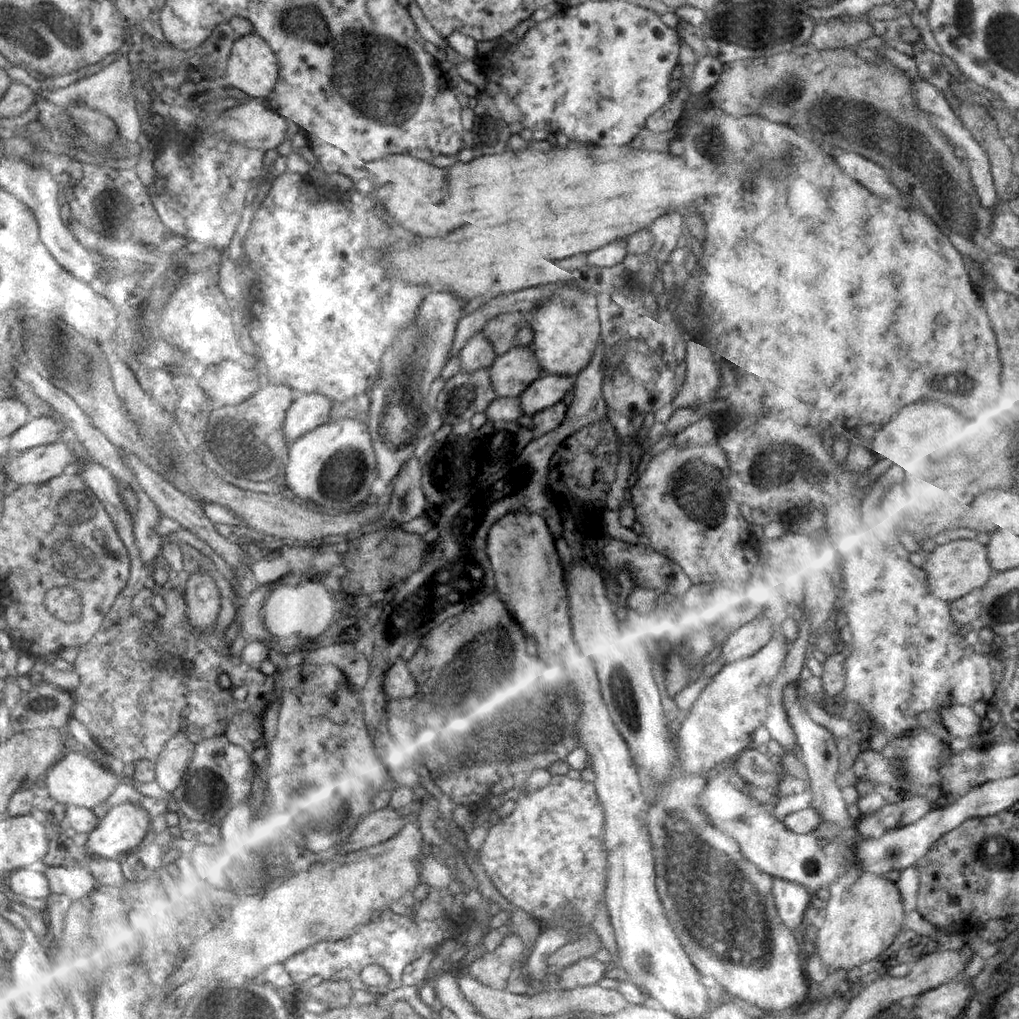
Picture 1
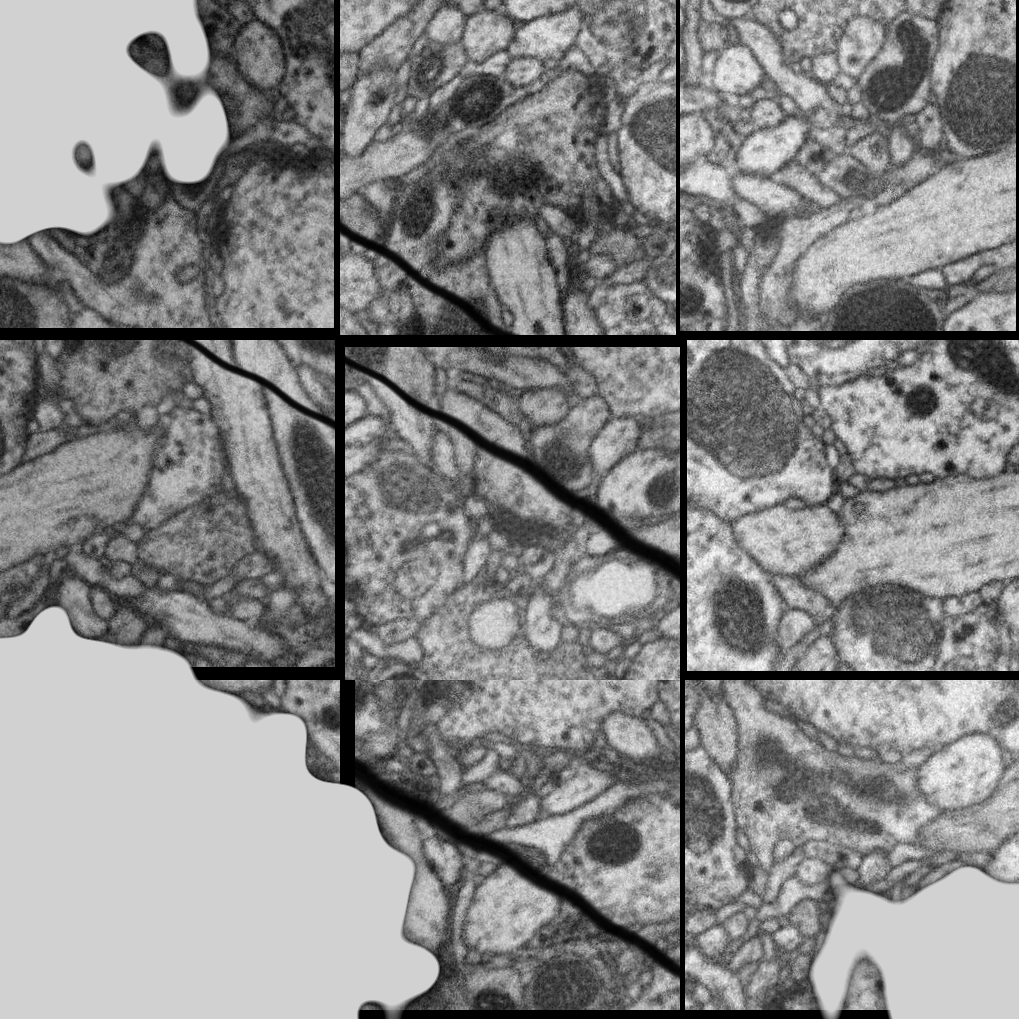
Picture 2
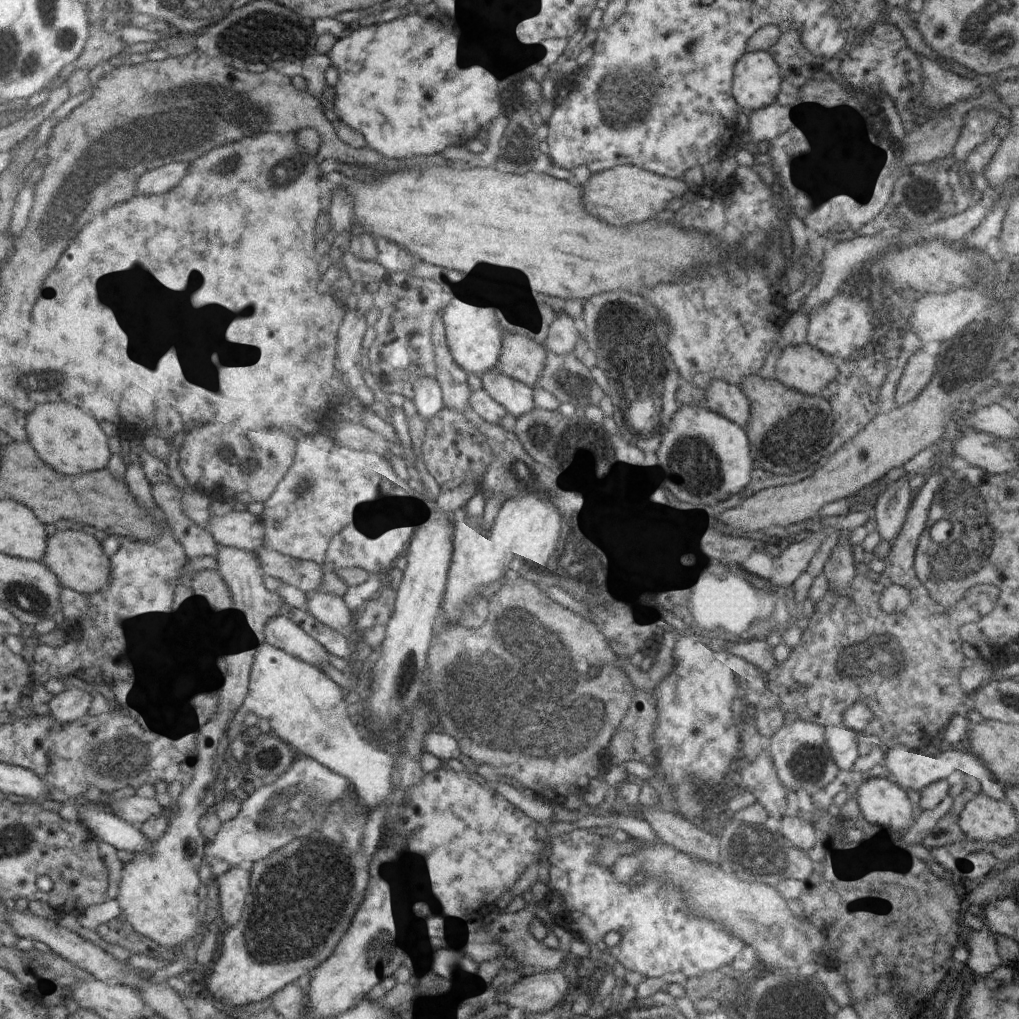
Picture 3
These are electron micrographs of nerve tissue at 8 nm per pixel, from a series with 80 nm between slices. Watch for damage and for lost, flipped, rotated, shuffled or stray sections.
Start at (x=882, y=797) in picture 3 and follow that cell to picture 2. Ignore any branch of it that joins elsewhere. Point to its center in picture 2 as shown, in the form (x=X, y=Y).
(x=766, y=151)

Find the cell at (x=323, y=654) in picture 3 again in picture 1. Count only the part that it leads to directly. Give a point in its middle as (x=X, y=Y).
(x=756, y=636)

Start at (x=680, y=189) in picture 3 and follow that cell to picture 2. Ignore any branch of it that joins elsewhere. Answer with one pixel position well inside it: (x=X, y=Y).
(x=786, y=542)

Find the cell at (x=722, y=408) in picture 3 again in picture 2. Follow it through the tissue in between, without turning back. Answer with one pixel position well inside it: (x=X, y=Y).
(x=620, y=437)

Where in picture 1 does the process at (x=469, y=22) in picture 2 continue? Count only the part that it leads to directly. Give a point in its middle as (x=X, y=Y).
(x=513, y=373)

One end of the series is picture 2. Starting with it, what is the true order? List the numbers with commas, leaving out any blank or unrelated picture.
2, 1, 3

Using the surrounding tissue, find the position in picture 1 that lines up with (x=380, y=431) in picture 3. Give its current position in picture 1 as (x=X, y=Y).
(x=662, y=436)

